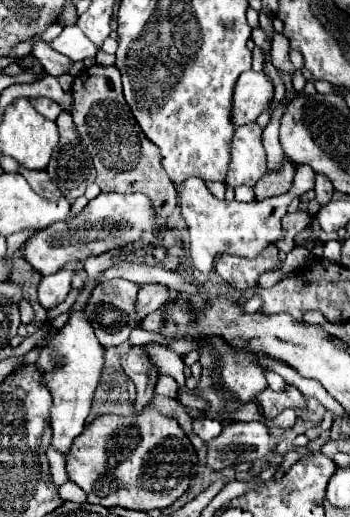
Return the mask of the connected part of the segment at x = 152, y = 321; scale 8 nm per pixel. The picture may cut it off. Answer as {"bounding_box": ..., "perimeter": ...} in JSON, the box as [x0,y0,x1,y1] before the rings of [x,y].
{"bounding_box":[141,309,165,333],"perimeter":[[[157,309],[155,313],[149,313],[141,323],[143,323],[143,329],[145,331],[153,331],[153,333],[159,333],[161,327],[163,327],[163,315],[165,315],[165,309]]]}

